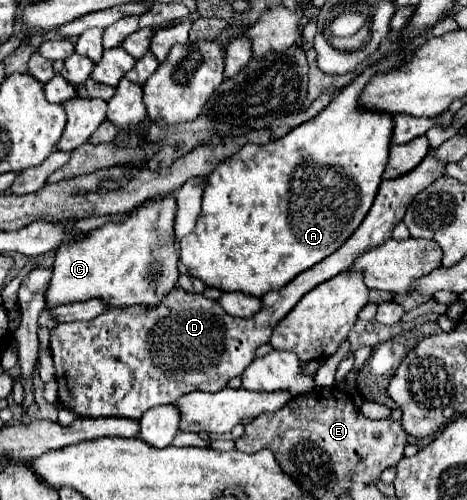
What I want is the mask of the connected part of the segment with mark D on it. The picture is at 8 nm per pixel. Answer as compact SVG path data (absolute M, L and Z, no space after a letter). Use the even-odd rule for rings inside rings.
M430 148L426 158L412 170L392 180L382 180L378 188L378 196L374 200L374 208L370 208L370 216L366 216L366 224L350 236L350 244L342 244L330 260L322 260L322 264L316 264L310 268L310 272L298 274L286 288L280 288L278 292L270 292L262 298L262 310L252 318L236 318L224 312L224 308L216 302L206 298L204 294L186 292L182 288L174 288L166 298L154 306L128 306L128 308L112 308L98 316L96 320L88 322L68 322L58 324L54 330L50 330L50 352L54 358L54 370L56 370L56 382L58 382L58 400L60 406L72 410L76 416L82 418L98 418L98 416L122 416L122 418L142 418L142 414L158 404L174 404L178 398L182 398L188 392L202 390L202 392L218 392L226 388L226 384L240 376L246 366L254 360L258 346L266 344L270 340L270 334L274 326L300 302L300 298L310 292L314 286L330 280L332 276L348 270L358 256L368 252L370 248L380 246L386 242L398 222L402 222L404 212L410 204L410 200L420 194L424 188L428 188L434 180L444 176L446 162L442 162L436 152L436 148Z

